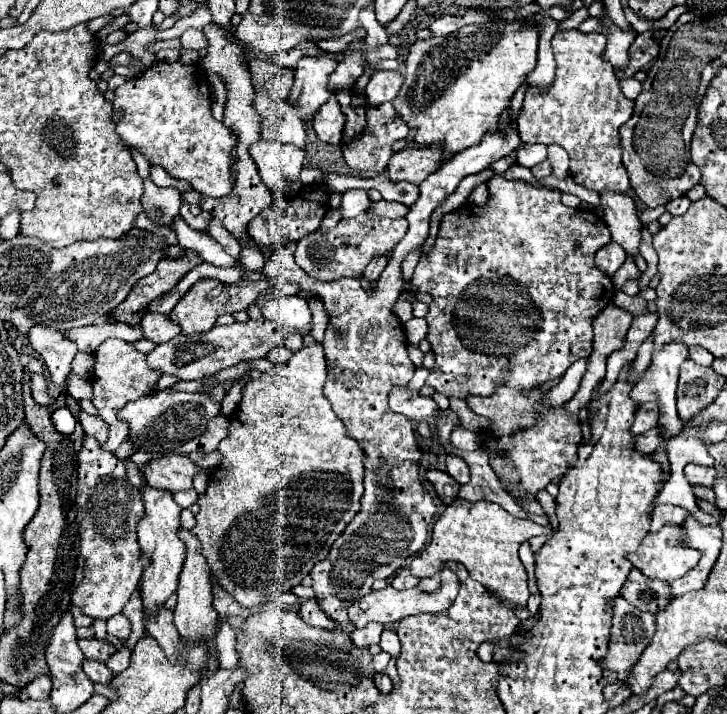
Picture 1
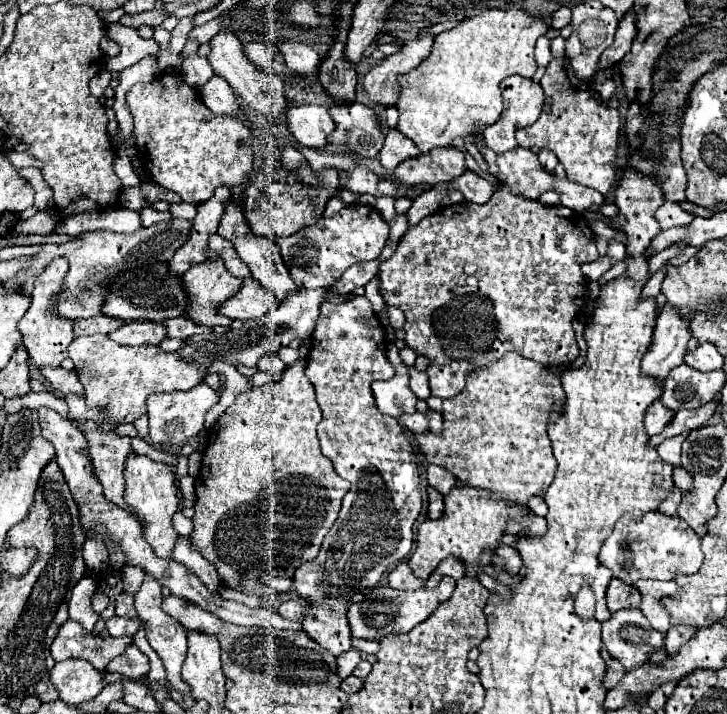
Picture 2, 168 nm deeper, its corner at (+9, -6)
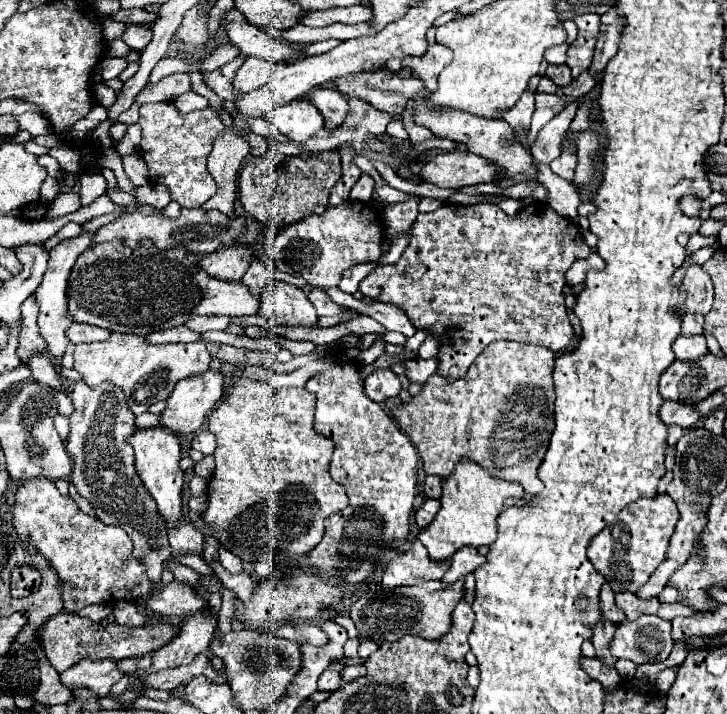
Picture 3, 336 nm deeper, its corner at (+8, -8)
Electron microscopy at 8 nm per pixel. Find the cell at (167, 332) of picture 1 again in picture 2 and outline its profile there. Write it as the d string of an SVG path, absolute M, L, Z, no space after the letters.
M180 316L180 318L170 318L164 322L166 328L166 338L190 338L194 334L206 334L210 328L206 326L198 326L194 322L190 322L188 318Z

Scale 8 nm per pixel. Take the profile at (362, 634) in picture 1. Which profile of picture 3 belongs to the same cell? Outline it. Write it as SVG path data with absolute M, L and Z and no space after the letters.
M331 662L329 668L319 676L317 690L319 690L319 692L335 692L335 690L341 686L339 672L341 672L343 668L345 668L343 664L335 664L335 662Z

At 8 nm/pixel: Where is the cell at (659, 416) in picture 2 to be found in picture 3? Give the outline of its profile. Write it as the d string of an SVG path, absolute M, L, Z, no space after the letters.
M665 400L665 404L659 410L661 420L671 426L677 424L681 428L691 428L695 426L703 416L695 410L695 406L691 404L681 404L681 402L673 402L673 400Z

